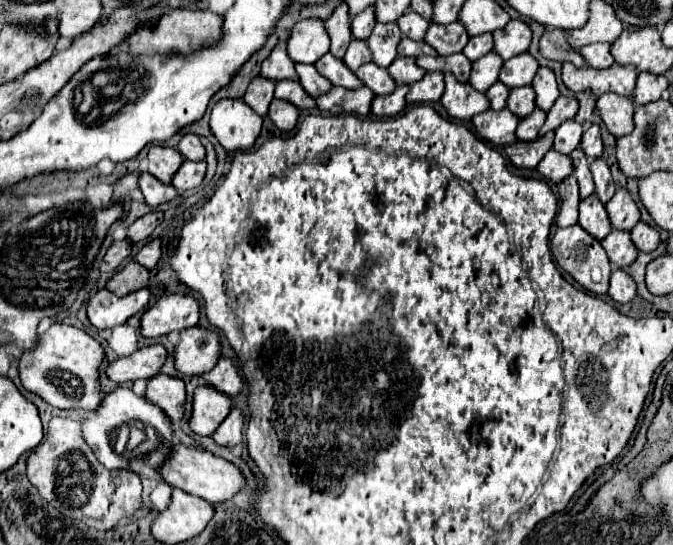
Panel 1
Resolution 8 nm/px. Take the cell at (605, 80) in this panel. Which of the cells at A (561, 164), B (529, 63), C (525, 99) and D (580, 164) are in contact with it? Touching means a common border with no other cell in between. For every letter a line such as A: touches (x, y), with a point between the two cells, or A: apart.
A: apart
B: apart
C: apart
D: apart

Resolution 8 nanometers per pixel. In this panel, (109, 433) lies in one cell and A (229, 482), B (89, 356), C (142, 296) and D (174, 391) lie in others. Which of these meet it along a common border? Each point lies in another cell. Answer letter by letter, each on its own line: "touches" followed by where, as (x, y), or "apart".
A: touches (167, 457)
B: touches (99, 403)
C: apart
D: touches (157, 407)

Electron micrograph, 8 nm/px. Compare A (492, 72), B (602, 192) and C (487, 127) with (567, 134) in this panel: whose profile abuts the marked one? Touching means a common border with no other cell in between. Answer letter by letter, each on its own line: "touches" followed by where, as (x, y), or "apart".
A: apart
B: apart
C: apart

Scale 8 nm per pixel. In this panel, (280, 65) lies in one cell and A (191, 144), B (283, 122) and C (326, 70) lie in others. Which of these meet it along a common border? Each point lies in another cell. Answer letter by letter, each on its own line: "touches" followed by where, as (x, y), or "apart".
A: apart
B: apart
C: apart

